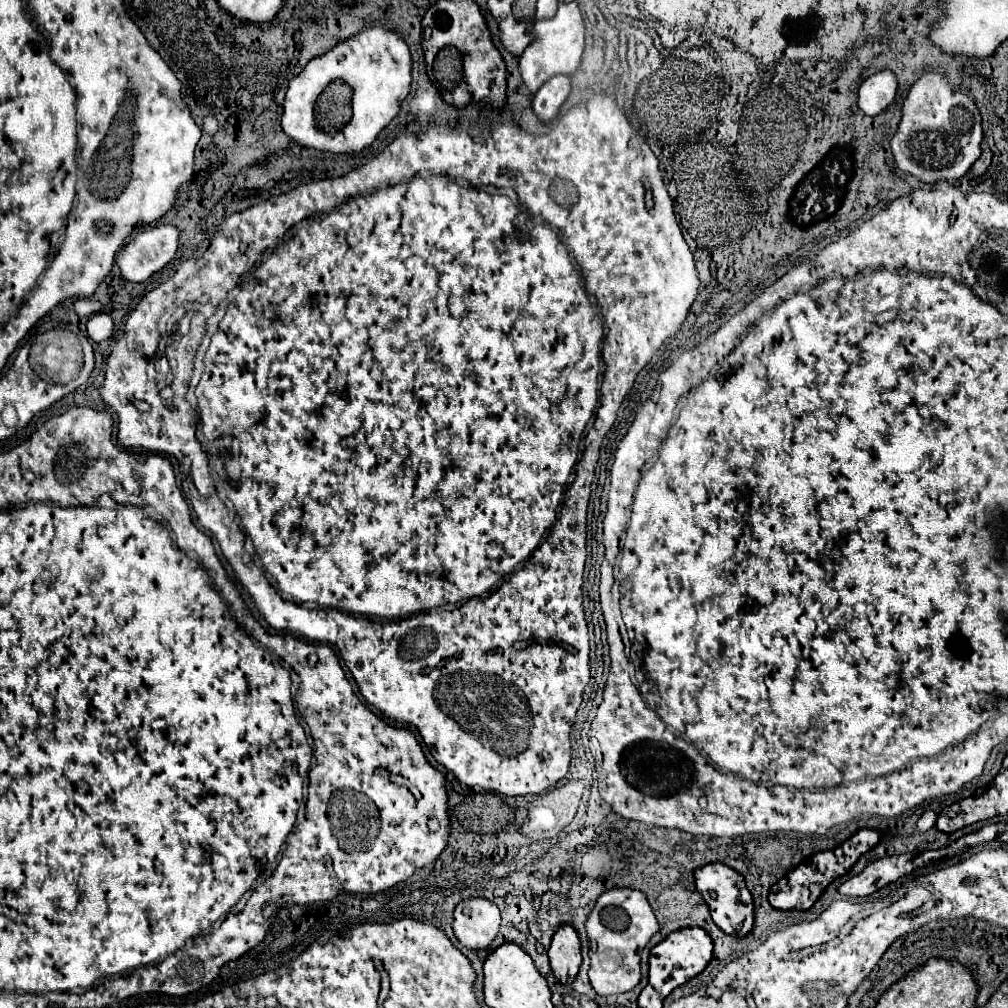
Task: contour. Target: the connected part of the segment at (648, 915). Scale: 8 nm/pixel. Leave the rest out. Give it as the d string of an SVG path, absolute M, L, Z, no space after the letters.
M615 888L601 894L587 920L587 936L591 942L589 980L593 990L601 996L633 990L641 980L639 950L651 940L657 930L657 918L645 894L641 894L639 890Z

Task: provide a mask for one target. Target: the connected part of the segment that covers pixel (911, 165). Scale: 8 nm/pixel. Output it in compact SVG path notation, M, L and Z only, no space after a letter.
M927 70L909 90L903 102L903 118L897 134L891 138L891 150L897 166L919 178L935 184L939 180L961 178L981 156L981 116L973 100L937 72Z

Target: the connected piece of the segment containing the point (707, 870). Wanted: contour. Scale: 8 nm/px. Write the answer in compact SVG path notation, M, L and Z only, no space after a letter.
M711 862L711 864L705 864L695 870L695 884L697 884L699 894L709 904L713 922L723 932L727 932L731 936L745 936L753 928L753 918L755 918L753 898L739 872L735 872L733 868L721 864L721 862Z

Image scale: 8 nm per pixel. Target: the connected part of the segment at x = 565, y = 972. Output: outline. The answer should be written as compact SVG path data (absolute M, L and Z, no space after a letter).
M561 924L557 928L551 940L549 960L557 980L561 980L563 984L571 982L577 976L577 970L581 966L581 942L573 926Z

